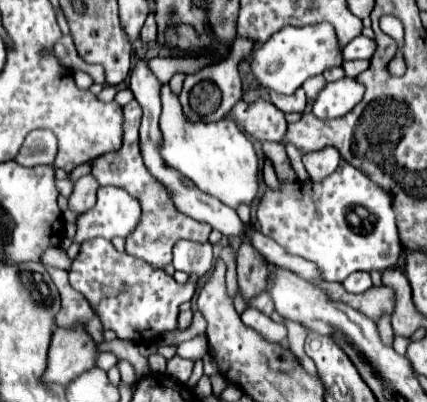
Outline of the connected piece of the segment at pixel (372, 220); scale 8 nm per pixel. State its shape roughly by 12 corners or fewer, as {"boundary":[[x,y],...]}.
{"boundary":[[340,159],[278,181],[260,231],[324,281],[402,253],[392,199]]}

